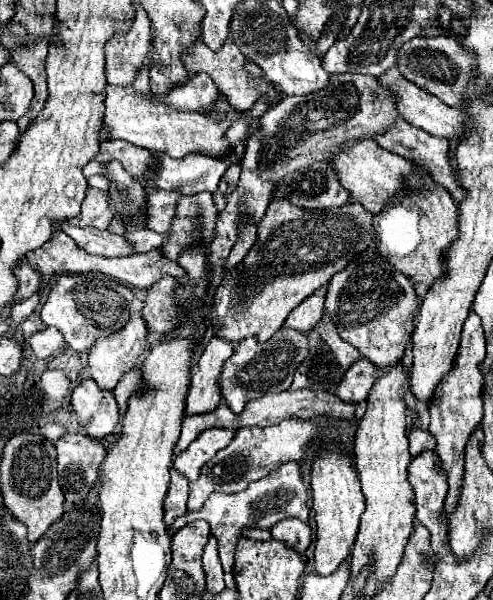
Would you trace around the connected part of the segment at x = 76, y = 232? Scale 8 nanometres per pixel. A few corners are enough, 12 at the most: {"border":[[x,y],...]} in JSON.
{"border":[[60,226],[88,254],[120,258],[134,254],[124,236],[98,228]]}

